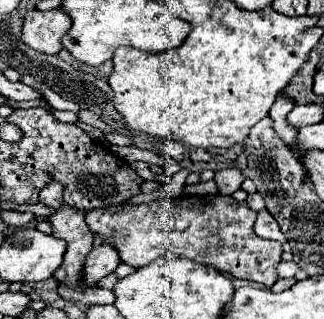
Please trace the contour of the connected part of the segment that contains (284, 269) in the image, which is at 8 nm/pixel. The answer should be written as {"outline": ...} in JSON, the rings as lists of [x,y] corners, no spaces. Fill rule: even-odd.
{"outline":[[[280,262],[280,264],[276,266],[278,278],[294,278],[294,274],[296,274],[298,270],[300,270],[300,268],[298,268],[296,262]]]}

